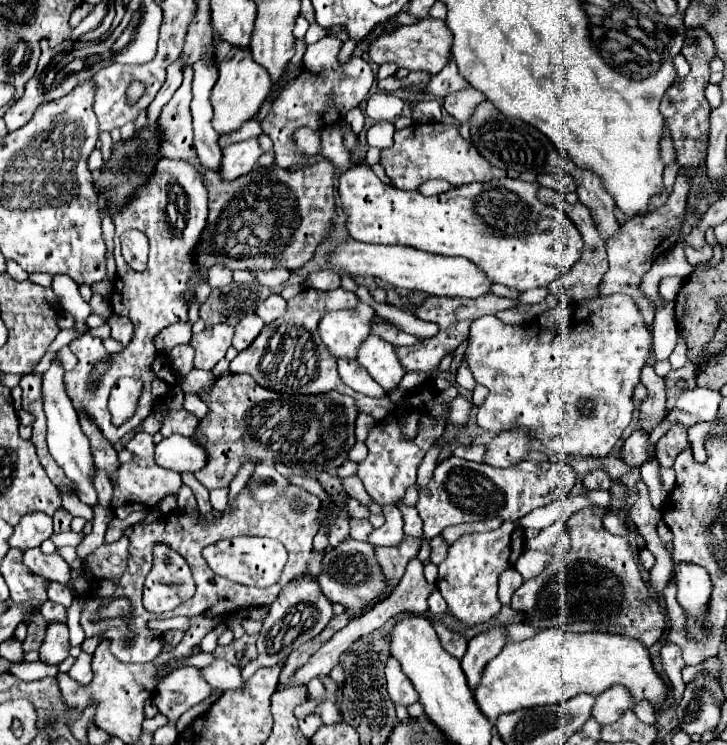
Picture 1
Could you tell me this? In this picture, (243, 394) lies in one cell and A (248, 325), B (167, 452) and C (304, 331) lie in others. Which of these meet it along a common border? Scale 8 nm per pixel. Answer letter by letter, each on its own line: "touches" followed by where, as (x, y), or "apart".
A: apart
B: touches (204, 451)
C: touches (297, 394)

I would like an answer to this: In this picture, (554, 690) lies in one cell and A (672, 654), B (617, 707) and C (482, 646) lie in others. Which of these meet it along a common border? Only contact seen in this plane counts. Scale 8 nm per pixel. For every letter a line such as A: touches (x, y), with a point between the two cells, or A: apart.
A: touches (668, 688)
B: touches (622, 687)
C: touches (484, 667)

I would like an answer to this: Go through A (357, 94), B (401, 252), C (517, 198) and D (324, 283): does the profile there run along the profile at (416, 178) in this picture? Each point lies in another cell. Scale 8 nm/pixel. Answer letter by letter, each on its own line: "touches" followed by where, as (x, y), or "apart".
A: apart
B: apart
C: touches (479, 182)
D: apart

